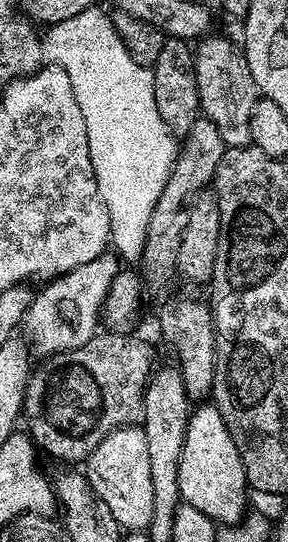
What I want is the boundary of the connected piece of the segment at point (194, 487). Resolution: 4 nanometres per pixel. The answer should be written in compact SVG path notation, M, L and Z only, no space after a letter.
M199 403L190 413L180 454L178 482L181 499L208 514L208 518L219 525L236 524L247 515L244 462L240 450L236 450L236 442L232 442L232 434L228 434L228 426L224 426L224 418L220 418L220 410L213 403Z

